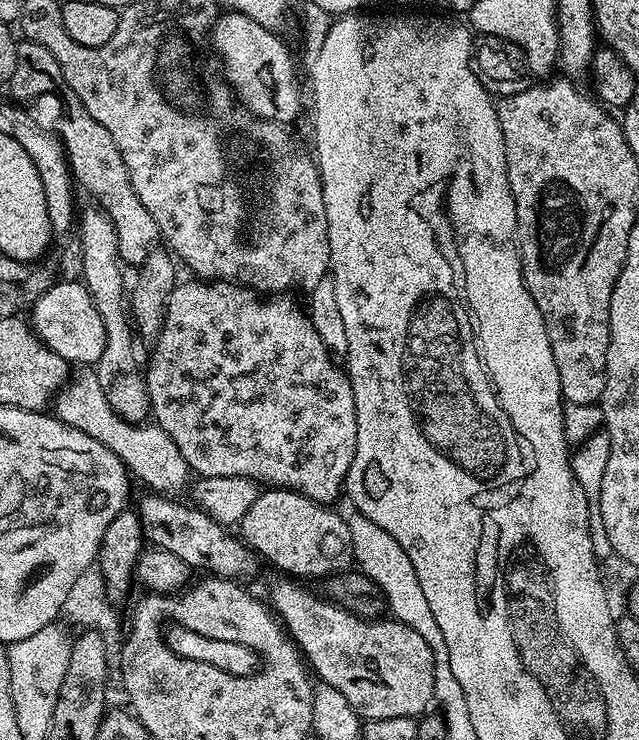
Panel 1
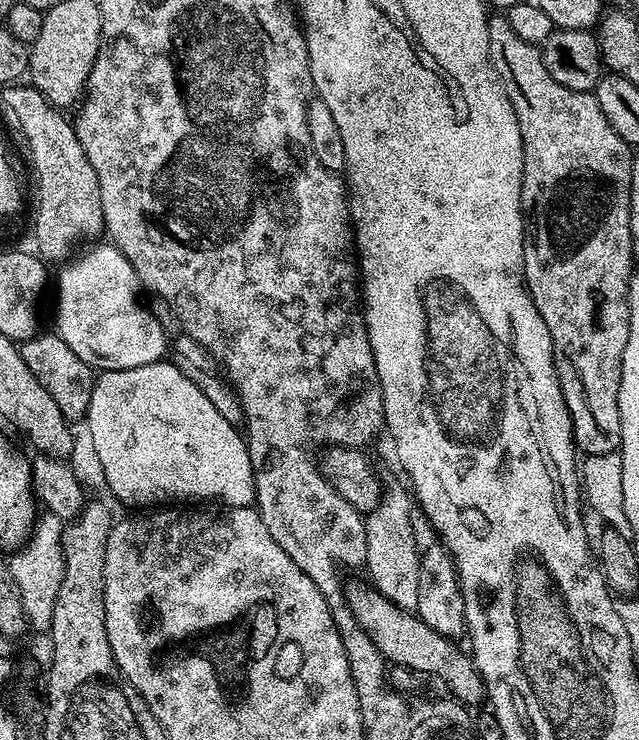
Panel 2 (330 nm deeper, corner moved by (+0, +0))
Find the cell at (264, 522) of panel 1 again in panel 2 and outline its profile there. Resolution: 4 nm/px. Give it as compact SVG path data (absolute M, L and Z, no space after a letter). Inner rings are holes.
M356 580L353 584L351 581L347 585L346 607L352 611L352 617L359 622L362 630L370 634L374 646L384 655L389 665L408 668L413 674L425 672L428 676L437 676L452 691L449 693L465 706L473 706L472 704L485 699L484 679L476 669L471 655L465 649L463 652L459 643L430 630L430 626L426 626L426 622L422 622L419 616L406 614L405 609L390 602L390 598L382 595L371 583L361 580Z

